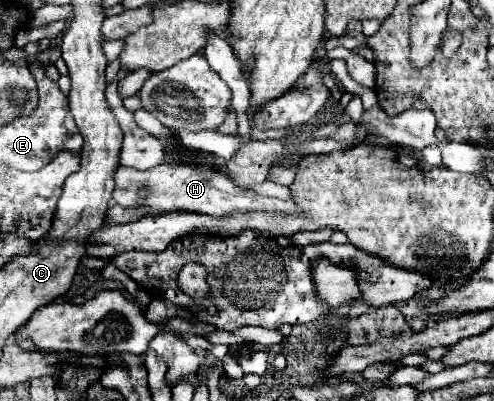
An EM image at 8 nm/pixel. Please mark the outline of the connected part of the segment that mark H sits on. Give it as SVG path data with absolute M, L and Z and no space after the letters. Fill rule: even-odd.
M158 165L148 171L136 171L130 167L122 167L116 171L116 189L112 199L126 209L148 209L154 213L164 211L196 211L214 217L230 215L234 211L278 211L278 213L296 213L296 205L292 201L282 201L276 197L264 197L250 189L236 187L228 177L220 171L200 169L196 165ZM146 189L148 195L144 201L138 201L138 191Z

